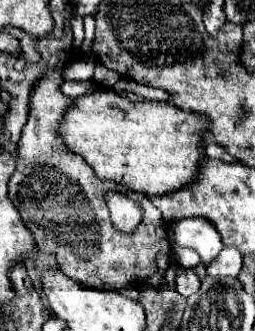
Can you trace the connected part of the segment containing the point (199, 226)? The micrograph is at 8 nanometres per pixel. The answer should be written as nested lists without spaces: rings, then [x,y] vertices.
[[[187,218],[181,222],[171,223],[168,227],[171,242],[177,248],[193,248],[205,264],[217,258],[217,254],[223,250],[221,234],[217,234],[217,228],[205,220],[205,218]]]

